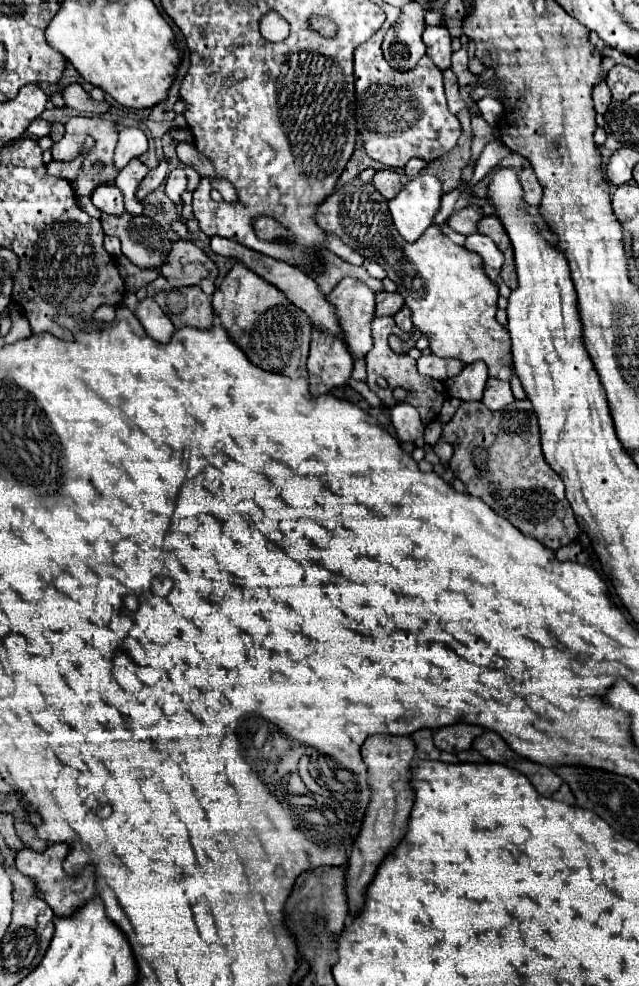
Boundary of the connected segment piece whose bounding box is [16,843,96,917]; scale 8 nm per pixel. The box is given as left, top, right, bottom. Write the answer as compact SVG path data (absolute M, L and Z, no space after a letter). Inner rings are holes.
M64 843L60 845L50 845L44 853L36 853L36 851L30 851L30 849L22 849L16 853L16 869L30 877L34 883L36 883L36 891L38 891L38 897L44 899L56 917L70 917L74 915L86 901L94 899L96 897L96 887L94 887L94 869L92 867L86 867L82 871L82 875L78 877L68 877L68 873L64 871L62 863L64 863L64 857L68 855L68 849Z

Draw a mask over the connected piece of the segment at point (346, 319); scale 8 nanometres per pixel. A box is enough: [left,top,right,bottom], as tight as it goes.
[326,277,376,359]

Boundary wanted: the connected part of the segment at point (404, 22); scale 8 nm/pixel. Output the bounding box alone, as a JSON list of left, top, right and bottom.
[382,1,426,69]

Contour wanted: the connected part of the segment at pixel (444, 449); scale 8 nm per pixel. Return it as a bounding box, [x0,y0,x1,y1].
[432,439,452,463]

